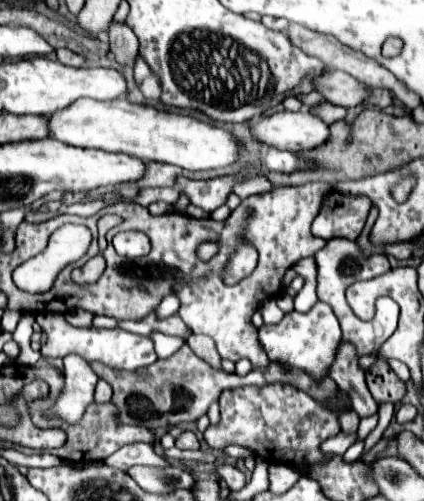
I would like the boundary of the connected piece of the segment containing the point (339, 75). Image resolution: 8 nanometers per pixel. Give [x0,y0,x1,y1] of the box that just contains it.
[316,70,370,108]

